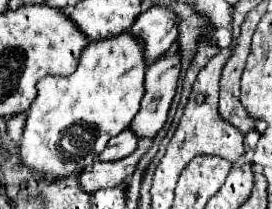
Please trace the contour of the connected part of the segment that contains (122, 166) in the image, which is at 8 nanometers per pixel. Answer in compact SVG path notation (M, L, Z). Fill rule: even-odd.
M146 139L144 145L140 145L134 153L120 161L96 161L84 173L80 175L80 181L88 193L94 193L96 189L104 187L116 187L116 185L128 185L132 179L132 173L138 167L138 161L148 153L152 145L152 139Z

